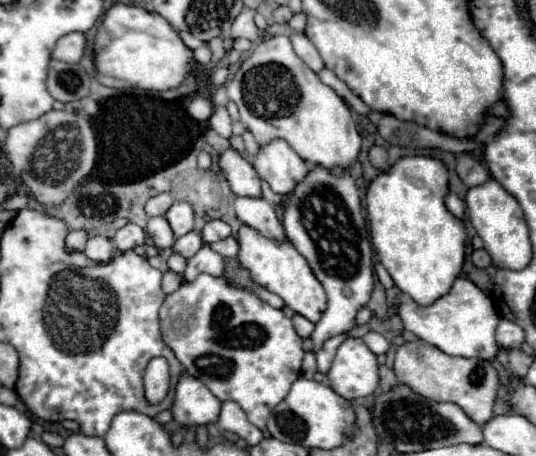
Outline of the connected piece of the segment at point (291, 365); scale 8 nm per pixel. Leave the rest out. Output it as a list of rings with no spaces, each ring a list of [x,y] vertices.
[[[203,273],[191,283],[183,281],[175,293],[167,295],[159,311],[159,321],[163,341],[173,349],[175,357],[185,367],[185,373],[201,379],[201,383],[205,383],[219,401],[233,399],[239,403],[247,413],[247,419],[259,429],[265,429],[269,411],[285,399],[289,387],[299,379],[303,339],[295,333],[291,319],[287,319],[281,309],[273,309],[269,303],[257,299],[253,293],[227,285],[223,277]]]

